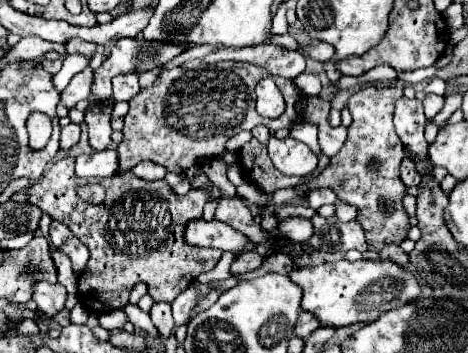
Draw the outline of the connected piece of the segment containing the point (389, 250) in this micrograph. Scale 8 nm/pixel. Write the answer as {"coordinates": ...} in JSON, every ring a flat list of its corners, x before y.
{"coordinates":[[393,243,385,245,385,247,379,251,379,259,391,259,391,261,397,261,397,265,409,267,409,257,407,257,407,253,405,253,399,245,393,245]]}

